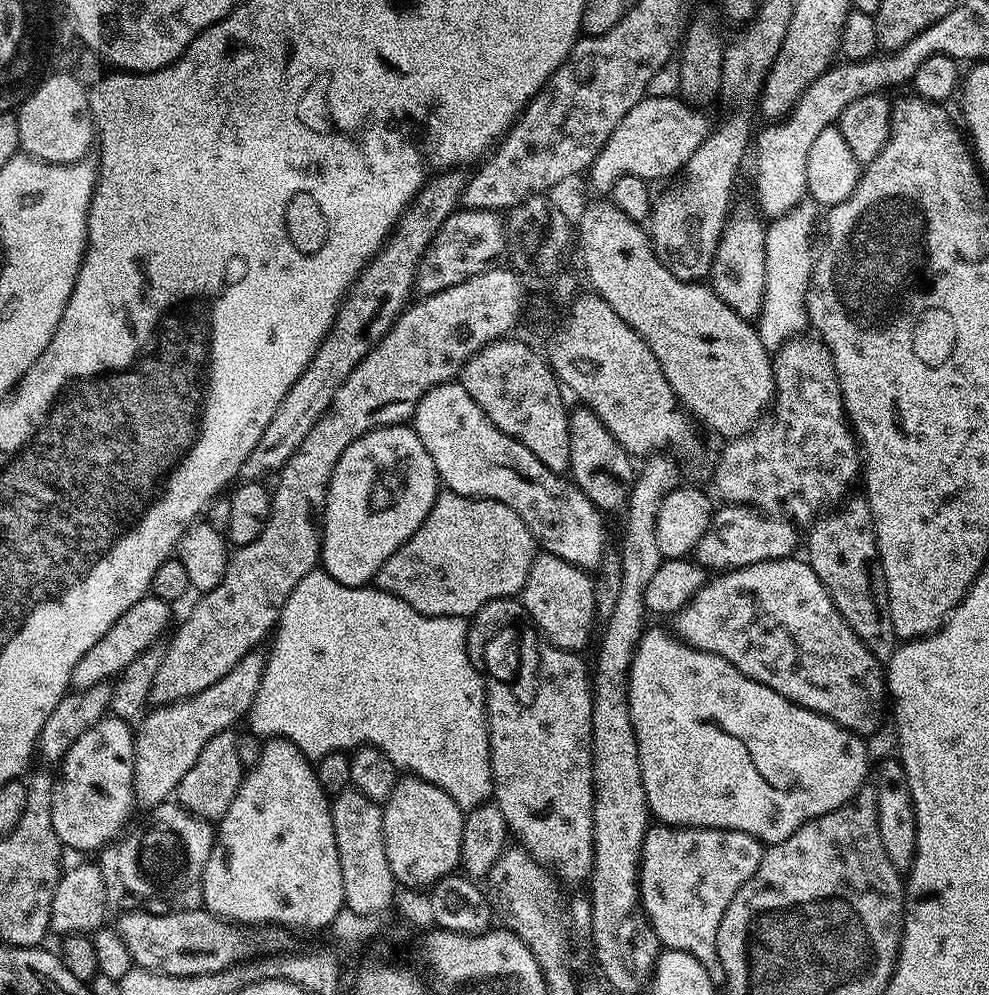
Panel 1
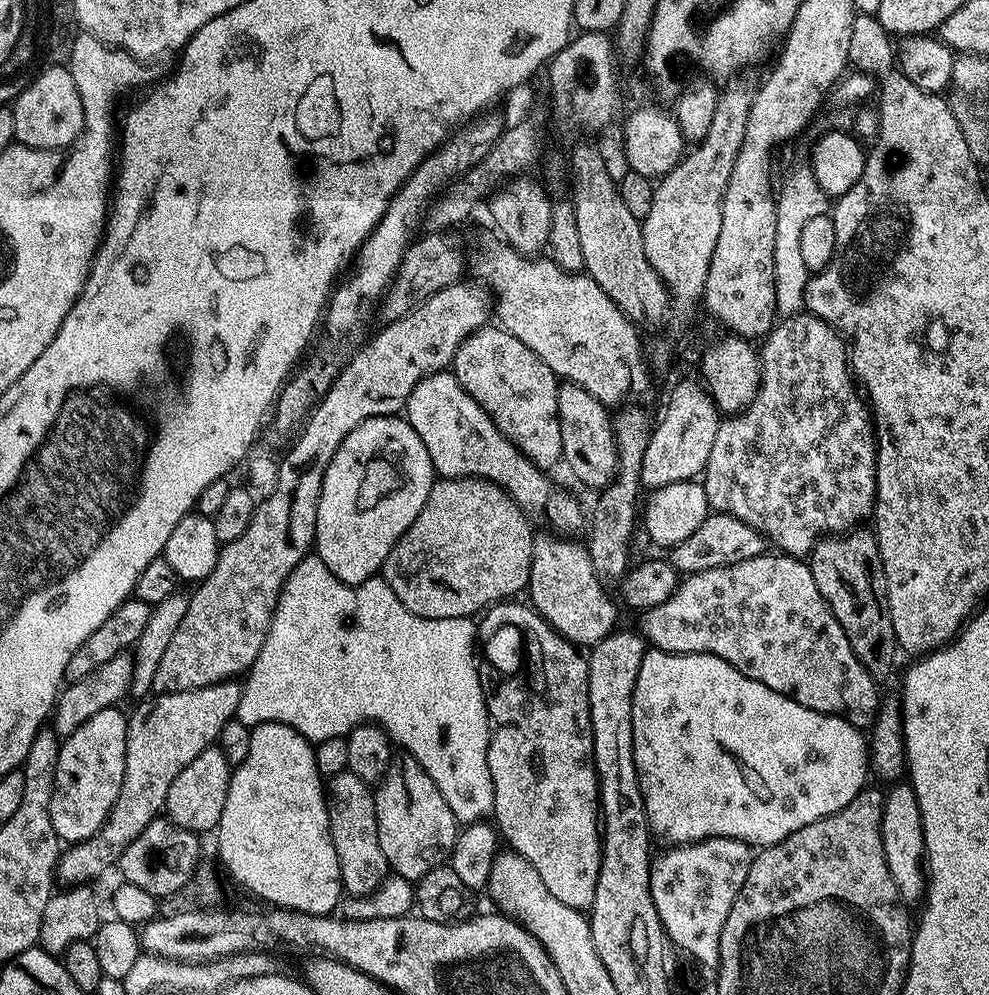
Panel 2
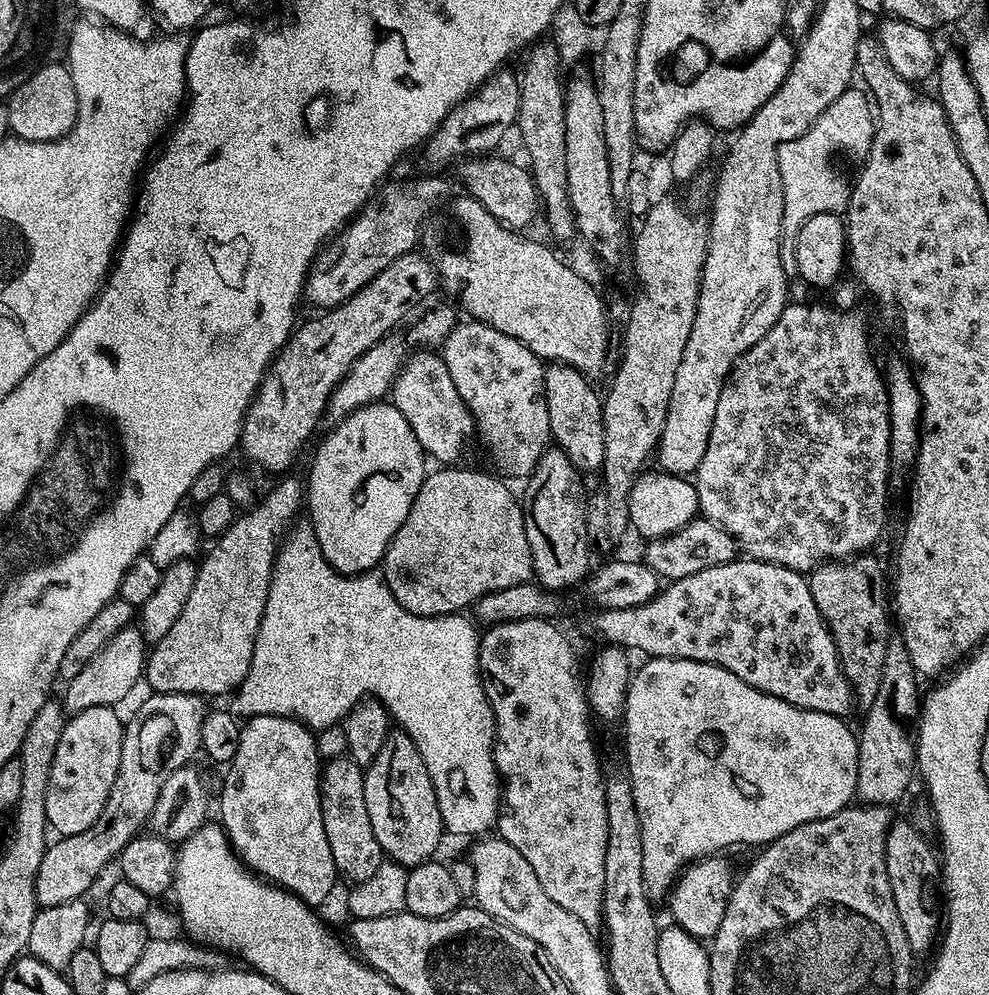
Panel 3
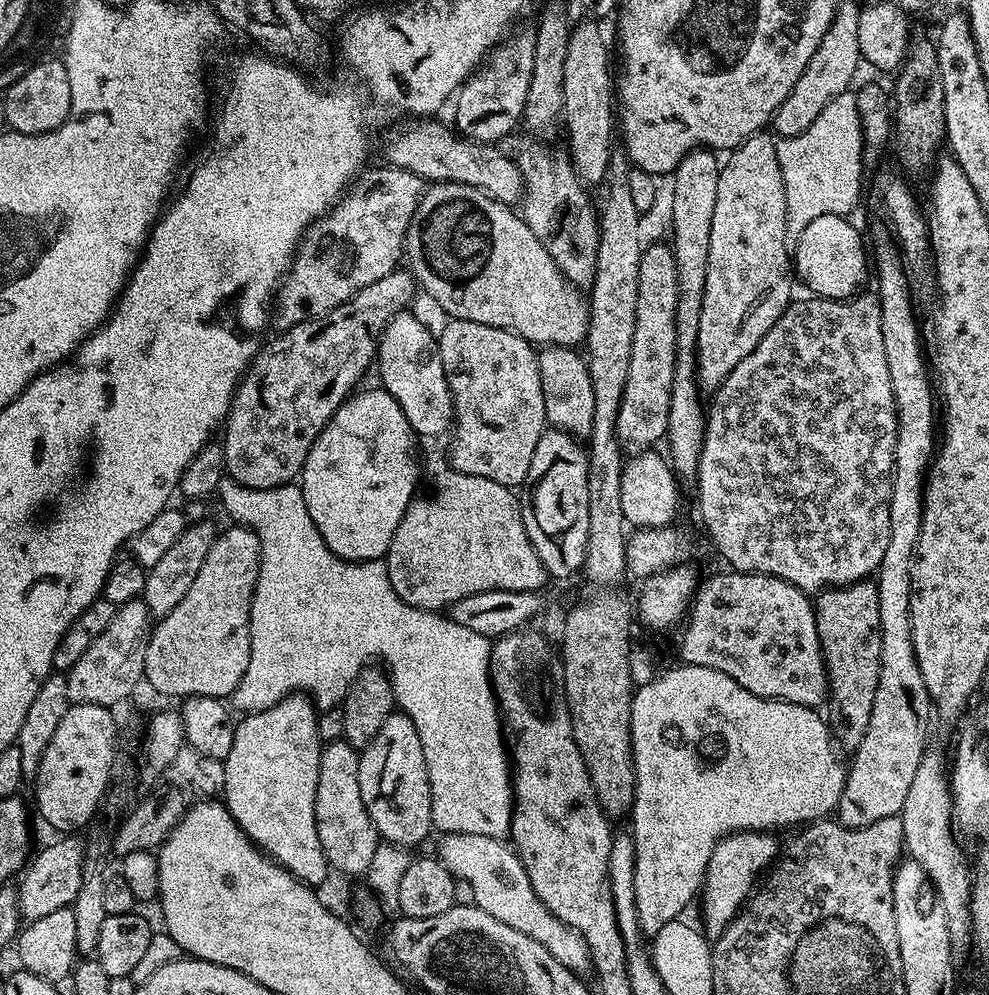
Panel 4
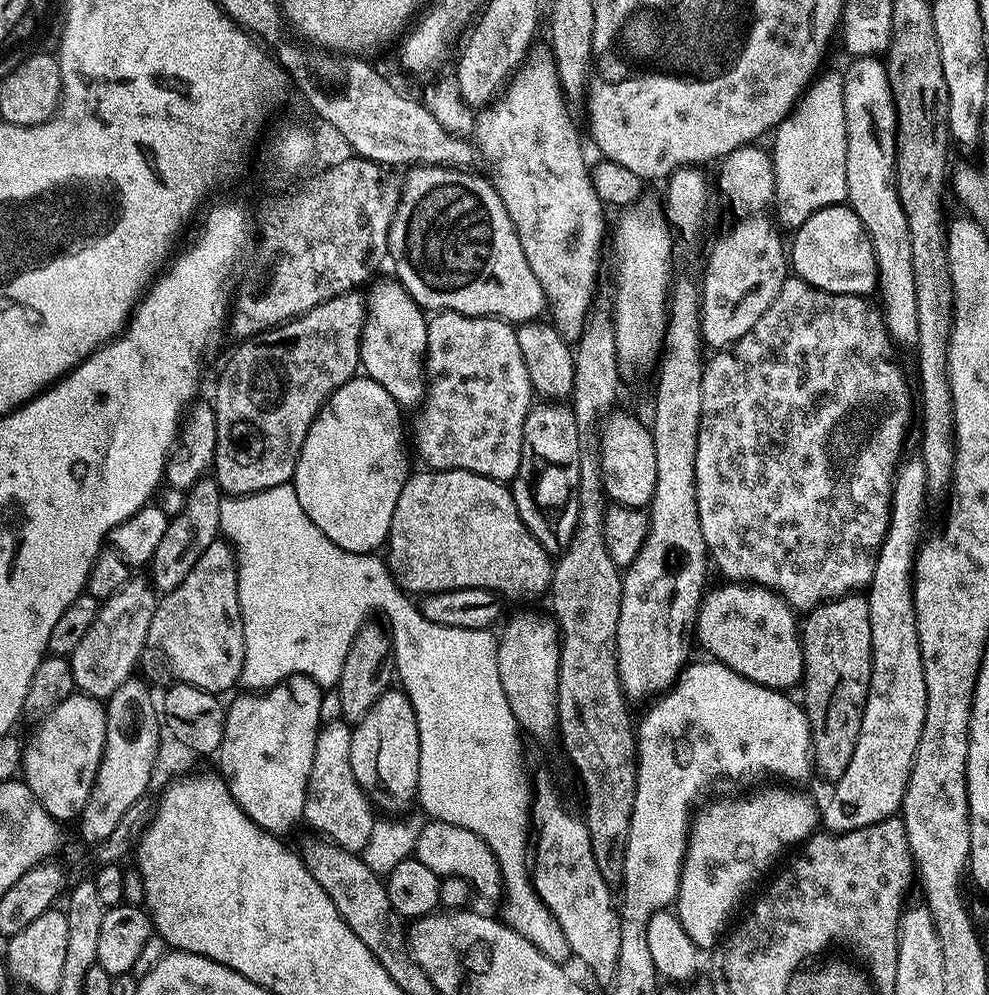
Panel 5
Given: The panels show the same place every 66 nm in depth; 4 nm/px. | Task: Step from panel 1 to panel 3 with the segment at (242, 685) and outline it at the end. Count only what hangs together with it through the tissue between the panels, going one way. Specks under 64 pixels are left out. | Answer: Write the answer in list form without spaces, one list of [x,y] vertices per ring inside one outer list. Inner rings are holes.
[[[162,692],[159,694],[149,695],[149,700],[144,700],[140,704],[140,709],[129,719],[124,725],[124,737],[122,738],[122,759],[118,762],[118,778],[114,778],[114,786],[110,786],[110,798],[106,802],[106,806],[102,810],[102,814],[98,818],[98,822],[94,822],[94,826],[90,830],[82,830],[82,834],[74,834],[73,836],[61,836],[55,842],[49,843],[48,849],[44,852],[42,858],[42,866],[36,875],[36,903],[40,908],[49,908],[50,906],[62,906],[62,902],[70,902],[71,900],[79,900],[87,897],[88,891],[92,888],[92,883],[99,878],[104,872],[104,867],[108,863],[115,861],[119,857],[122,849],[133,840],[135,836],[141,835],[142,829],[147,825],[150,814],[154,810],[154,802],[158,802],[158,794],[162,790],[162,786],[166,782],[166,778],[170,778],[170,774],[174,770],[185,767],[189,763],[188,760],[195,752],[201,751],[200,746],[200,727],[206,715],[205,701],[199,696],[191,696],[190,694],[182,694],[181,692]]]

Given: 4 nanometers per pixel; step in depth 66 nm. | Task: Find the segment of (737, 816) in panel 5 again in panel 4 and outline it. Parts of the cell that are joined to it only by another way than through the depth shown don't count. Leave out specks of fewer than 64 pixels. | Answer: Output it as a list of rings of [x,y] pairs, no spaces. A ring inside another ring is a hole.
[[[768,830],[732,832],[722,837],[714,846],[702,881],[702,897],[704,896],[702,931],[709,941],[714,942],[725,932],[736,917],[736,913],[749,899],[758,877],[777,859],[778,844],[776,848],[776,840],[772,836],[775,835]],[[756,875],[758,875],[757,880]]]

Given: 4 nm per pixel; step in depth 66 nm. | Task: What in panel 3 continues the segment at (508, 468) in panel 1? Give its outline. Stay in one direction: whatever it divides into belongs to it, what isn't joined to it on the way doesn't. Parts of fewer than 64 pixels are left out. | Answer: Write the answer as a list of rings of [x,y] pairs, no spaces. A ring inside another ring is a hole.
[[[416,350],[404,361],[396,383],[390,393],[391,403],[410,422],[410,430],[414,430],[414,438],[423,446],[425,453],[432,456],[444,466],[452,466],[464,452],[468,439],[474,436],[474,421],[466,402],[454,390],[454,378],[450,378],[450,370],[446,370],[446,362],[432,350]]]

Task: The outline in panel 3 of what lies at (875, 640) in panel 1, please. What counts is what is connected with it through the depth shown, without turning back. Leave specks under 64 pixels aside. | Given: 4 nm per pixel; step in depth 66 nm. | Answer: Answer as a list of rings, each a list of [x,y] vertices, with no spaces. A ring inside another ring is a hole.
[[[861,554],[849,556],[846,560],[830,560],[826,564],[819,564],[808,576],[808,585],[813,592],[814,602],[821,612],[821,618],[828,625],[833,636],[834,646],[840,656],[840,669],[854,690],[854,700],[861,709],[867,710],[878,694],[878,686],[882,682],[882,670],[888,653],[888,620],[890,624],[890,600],[884,597],[886,588],[886,568],[880,565],[876,554]]]

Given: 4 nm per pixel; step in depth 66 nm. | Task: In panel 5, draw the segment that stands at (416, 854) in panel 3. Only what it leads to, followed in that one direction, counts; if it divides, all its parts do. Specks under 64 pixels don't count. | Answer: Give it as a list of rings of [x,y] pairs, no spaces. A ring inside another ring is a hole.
[[[403,690],[384,692],[351,731],[350,764],[358,786],[377,809],[385,808],[388,811],[385,813],[400,814],[396,812],[417,799],[420,787],[418,722],[410,698]]]

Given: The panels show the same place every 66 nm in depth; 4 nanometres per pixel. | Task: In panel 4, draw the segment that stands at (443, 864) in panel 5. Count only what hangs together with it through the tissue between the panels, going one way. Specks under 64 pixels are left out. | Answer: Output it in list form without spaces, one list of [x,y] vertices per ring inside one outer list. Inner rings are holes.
[[[447,833],[440,844],[438,859],[444,864],[455,879],[470,882],[474,890],[473,904],[486,910],[490,918],[498,918],[498,922],[506,922],[506,926],[514,926],[522,934],[534,938],[562,966],[566,966],[577,974],[587,973],[590,968],[586,944],[582,936],[568,928],[546,906],[542,906],[542,898],[534,894],[534,886],[530,886],[530,878],[522,866],[520,857],[504,840],[495,840],[486,834],[454,834]]]

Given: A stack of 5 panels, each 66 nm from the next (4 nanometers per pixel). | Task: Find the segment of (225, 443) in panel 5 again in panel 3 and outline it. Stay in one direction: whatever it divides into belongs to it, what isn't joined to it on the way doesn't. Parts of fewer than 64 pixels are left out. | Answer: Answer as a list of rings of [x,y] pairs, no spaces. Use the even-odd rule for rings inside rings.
[[[416,250],[403,252],[343,304],[316,314],[305,324],[303,321],[268,365],[268,372],[244,415],[239,447],[244,448],[258,467],[268,472],[286,471],[299,458],[304,443],[315,434],[320,419],[325,419],[328,400],[348,368],[370,346],[389,335],[415,304],[422,303],[437,288],[436,269],[427,255]]]

